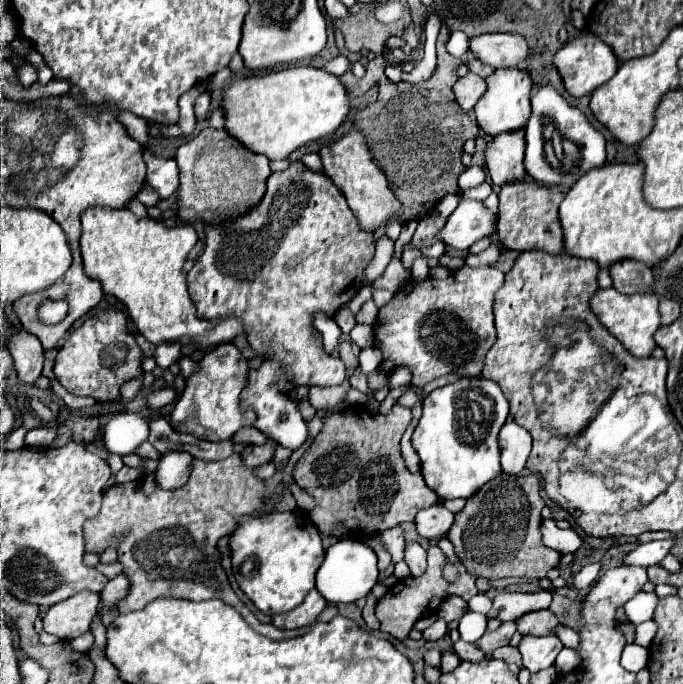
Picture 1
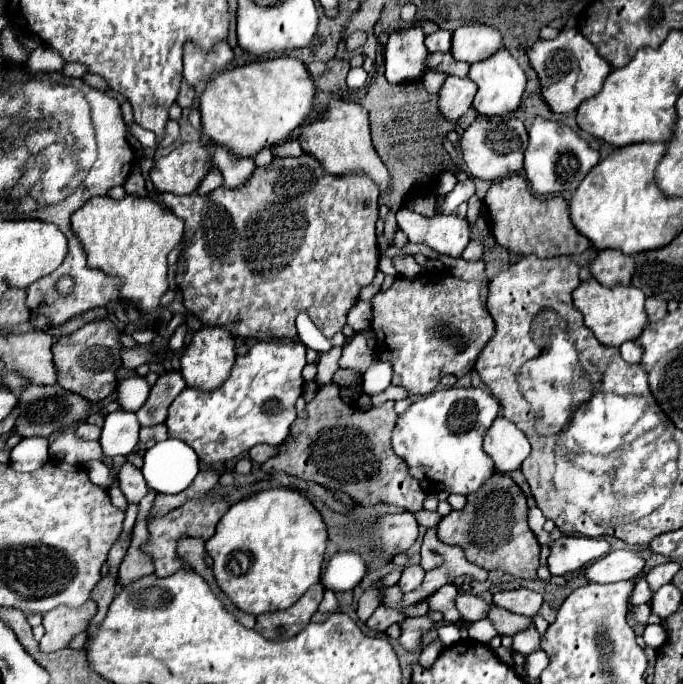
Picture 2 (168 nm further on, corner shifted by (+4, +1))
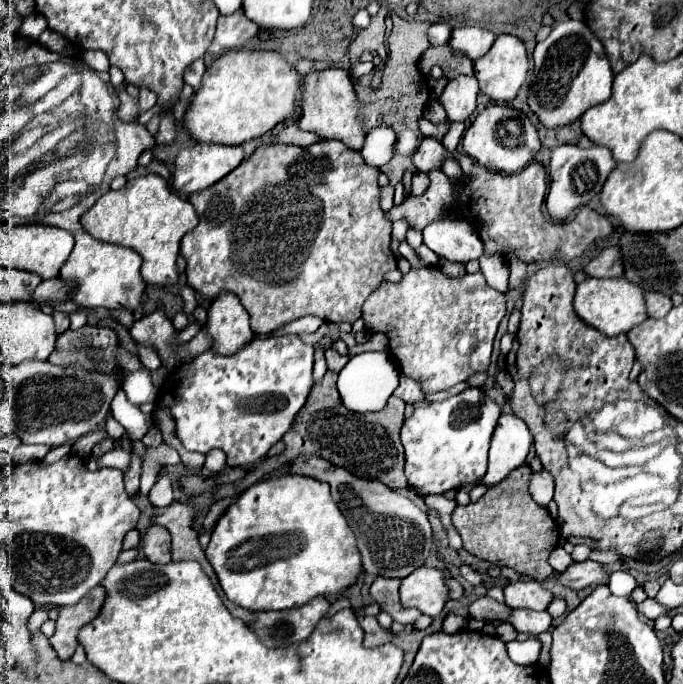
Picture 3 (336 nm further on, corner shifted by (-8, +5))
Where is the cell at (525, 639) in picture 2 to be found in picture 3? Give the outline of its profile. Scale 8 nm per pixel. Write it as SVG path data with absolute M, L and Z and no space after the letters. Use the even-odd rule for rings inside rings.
M512 610L510 624L516 628L516 632L542 634L550 630L552 616L548 612L536 612L536 610Z

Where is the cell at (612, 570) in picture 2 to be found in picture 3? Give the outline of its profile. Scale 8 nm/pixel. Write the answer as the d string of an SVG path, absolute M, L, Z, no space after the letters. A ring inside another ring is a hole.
M594 560L572 562L566 572L560 574L560 582L572 590L586 588L590 584L608 584L608 570L604 564Z

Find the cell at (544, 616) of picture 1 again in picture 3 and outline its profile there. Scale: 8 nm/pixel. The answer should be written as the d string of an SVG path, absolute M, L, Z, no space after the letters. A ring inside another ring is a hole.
M490 596L478 598L470 604L470 616L484 622L508 622L510 612L512 610L506 604L500 604Z

